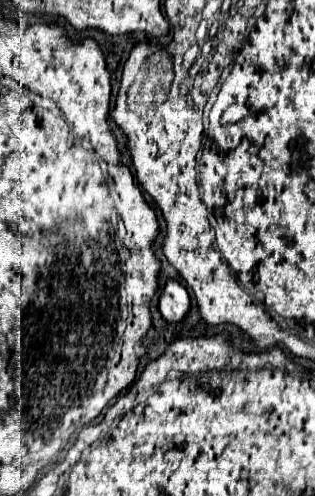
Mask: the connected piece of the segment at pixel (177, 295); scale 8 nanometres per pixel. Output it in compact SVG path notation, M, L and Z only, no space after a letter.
M168 280L162 288L162 294L158 298L158 312L166 322L180 322L190 310L190 298L186 288L176 282Z

